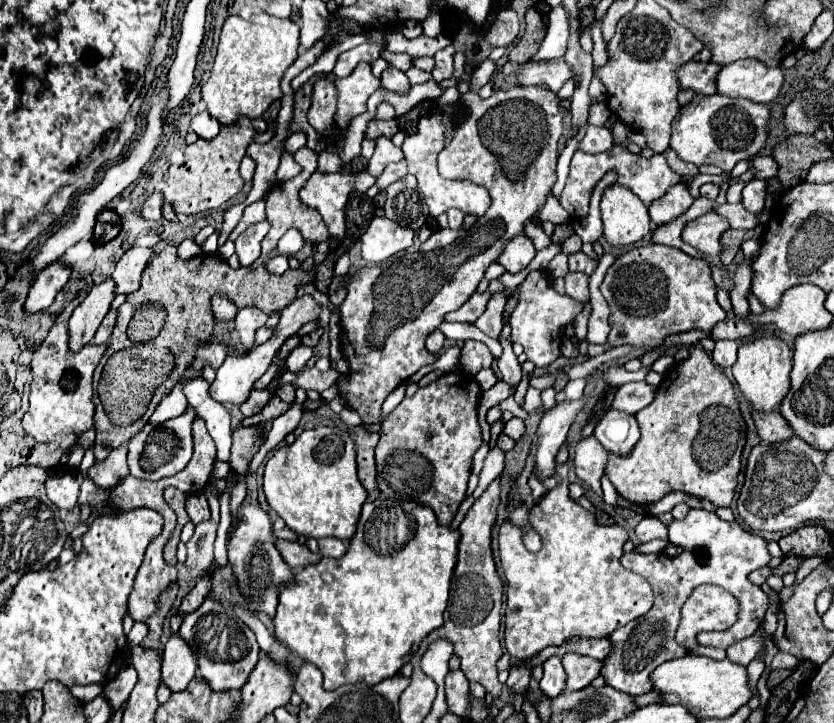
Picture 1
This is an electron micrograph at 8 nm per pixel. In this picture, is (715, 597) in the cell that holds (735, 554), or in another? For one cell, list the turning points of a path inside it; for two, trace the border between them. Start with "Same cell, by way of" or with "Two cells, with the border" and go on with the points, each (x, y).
Two cells, with the border (697, 587), (702, 584), (711, 584), (730, 592), (738, 601), (738, 619)

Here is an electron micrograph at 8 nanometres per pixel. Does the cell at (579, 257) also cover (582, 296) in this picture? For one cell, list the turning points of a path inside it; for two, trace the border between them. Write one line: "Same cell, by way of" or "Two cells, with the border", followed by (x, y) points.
Two cells, with the border (569, 271), (583, 272), (584, 274), (587, 274), (589, 277)

